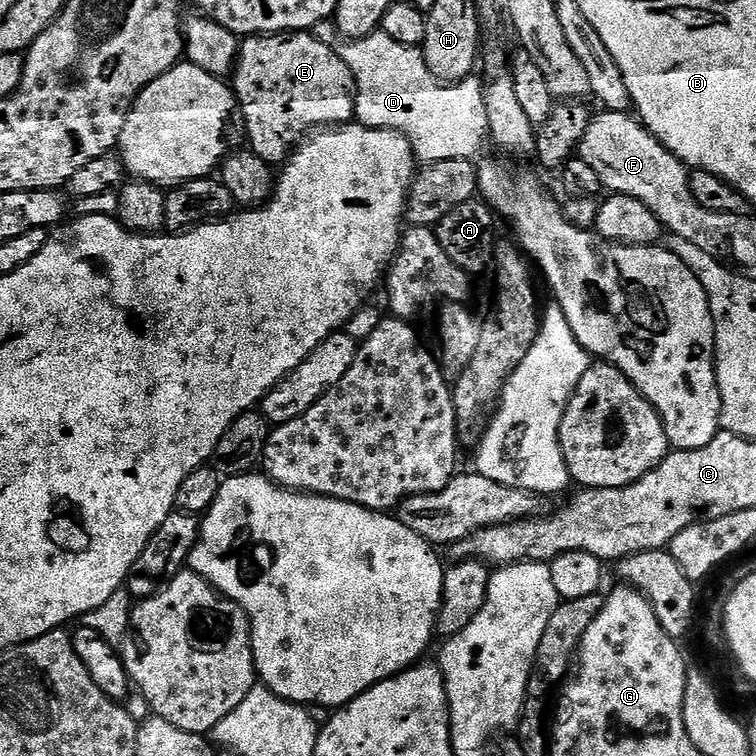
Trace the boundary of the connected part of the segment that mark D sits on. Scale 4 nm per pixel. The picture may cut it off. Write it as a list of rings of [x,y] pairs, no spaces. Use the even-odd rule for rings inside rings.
[[[379,30],[357,40],[344,40],[338,51],[342,62],[350,66],[356,80],[355,119],[368,128],[389,128],[410,142],[412,154],[421,165],[446,162],[450,158],[472,160],[475,152],[489,139],[484,84],[479,79],[459,80],[456,84],[441,84],[430,74],[420,48],[407,48],[394,42],[390,34]]]

